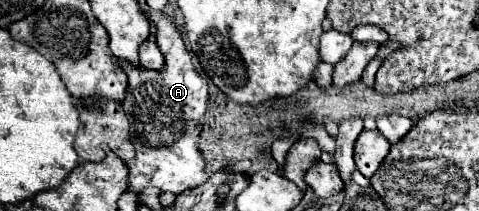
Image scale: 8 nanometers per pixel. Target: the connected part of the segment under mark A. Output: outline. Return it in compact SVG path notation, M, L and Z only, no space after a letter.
M166 16L156 20L156 28L156 44L166 58L166 66L162 66L162 70L146 70L120 60L120 66L128 76L122 108L130 118L130 140L136 150L136 158L126 160L124 164L130 170L128 186L132 192L154 186L160 188L160 192L180 194L208 180L204 158L198 150L208 100L208 82L198 76L178 28Z

